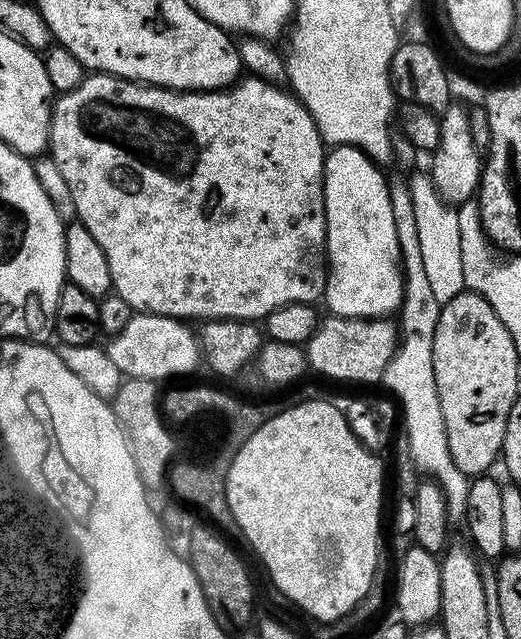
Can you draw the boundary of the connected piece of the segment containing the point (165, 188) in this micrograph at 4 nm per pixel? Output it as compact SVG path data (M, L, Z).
M99 72L89 73L73 90L61 93L55 99L52 108L52 123L48 133L48 145L50 157L54 164L62 172L66 179L66 185L74 196L74 208L79 225L84 226L98 240L102 252L106 252L106 264L110 264L110 280L115 297L126 300L133 312L141 314L157 314L167 318L200 318L199 320L219 320L222 318L235 318L237 320L264 320L270 312L274 312L283 306L289 306L295 302L315 303L324 293L326 285L326 243L328 240L328 229L326 228L326 216L324 215L324 160L326 157L326 143L321 138L312 113L305 108L303 102L296 97L295 93L289 92L285 87L275 86L261 78L244 76L235 84L222 90L205 90L203 92L181 92L178 90L166 90L162 86L146 86L143 82L131 82L128 78L115 78L112 74Z

